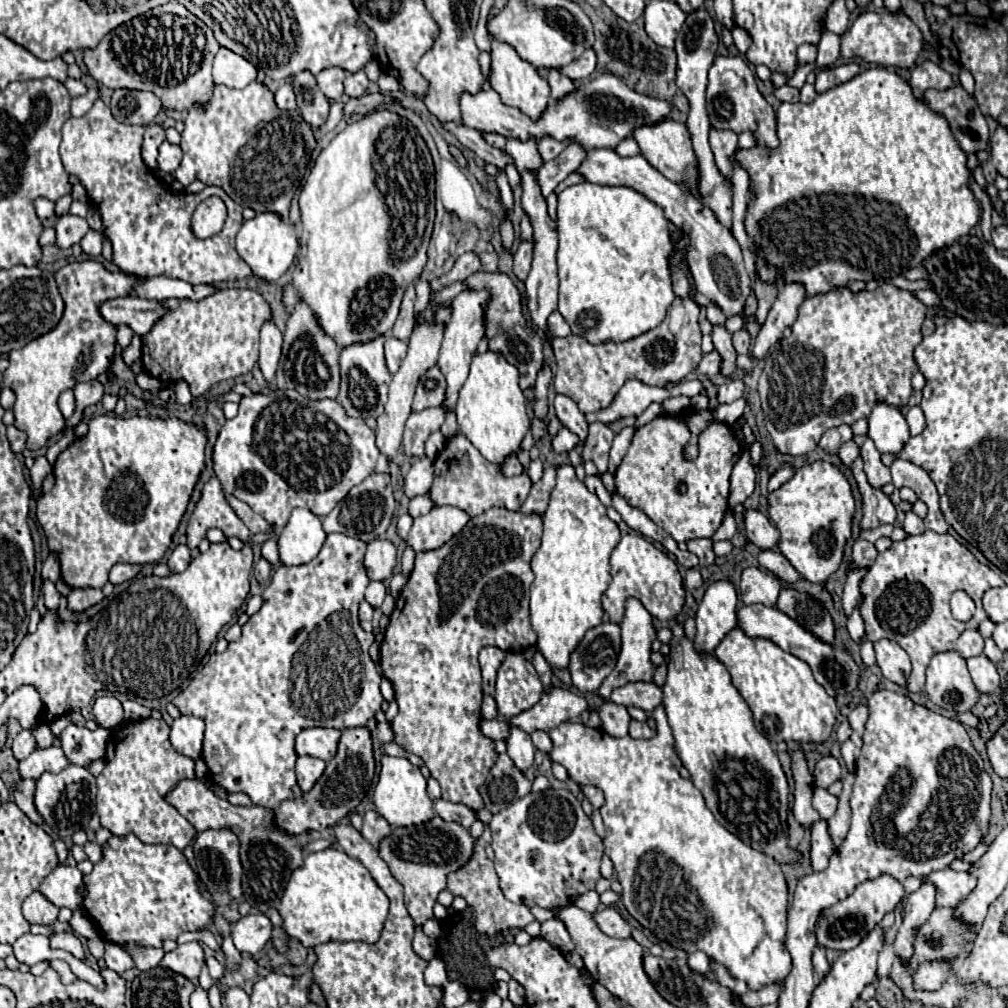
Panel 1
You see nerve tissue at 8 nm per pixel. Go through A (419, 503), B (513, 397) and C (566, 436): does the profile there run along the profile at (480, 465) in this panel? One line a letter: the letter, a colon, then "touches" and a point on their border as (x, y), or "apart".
A: touches (431, 499)
B: touches (477, 448)
C: apart

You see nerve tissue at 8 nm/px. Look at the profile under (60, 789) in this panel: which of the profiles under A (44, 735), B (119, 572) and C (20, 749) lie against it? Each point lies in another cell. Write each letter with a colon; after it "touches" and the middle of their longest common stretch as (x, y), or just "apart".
A: apart
B: apart
C: apart

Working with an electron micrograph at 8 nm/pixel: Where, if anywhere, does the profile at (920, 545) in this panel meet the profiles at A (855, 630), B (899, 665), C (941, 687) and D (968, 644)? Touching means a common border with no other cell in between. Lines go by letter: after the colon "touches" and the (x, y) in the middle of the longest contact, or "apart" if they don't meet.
A: touches (862, 619)
B: touches (903, 650)
C: touches (928, 664)
D: touches (961, 633)

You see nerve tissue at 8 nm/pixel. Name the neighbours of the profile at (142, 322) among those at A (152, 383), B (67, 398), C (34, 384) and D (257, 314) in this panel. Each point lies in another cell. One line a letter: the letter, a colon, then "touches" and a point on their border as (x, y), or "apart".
A: apart
B: apart
C: touches (104, 303)
D: touches (159, 319)

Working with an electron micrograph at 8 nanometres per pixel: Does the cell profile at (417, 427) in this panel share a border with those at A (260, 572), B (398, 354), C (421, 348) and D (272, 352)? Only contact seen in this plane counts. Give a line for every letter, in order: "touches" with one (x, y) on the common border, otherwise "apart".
A: apart
B: apart
C: touches (403, 431)
D: apart

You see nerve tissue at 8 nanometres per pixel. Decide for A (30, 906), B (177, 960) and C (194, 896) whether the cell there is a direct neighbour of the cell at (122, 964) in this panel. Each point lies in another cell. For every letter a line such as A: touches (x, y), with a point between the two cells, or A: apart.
A: apart
B: apart
C: touches (115, 944)

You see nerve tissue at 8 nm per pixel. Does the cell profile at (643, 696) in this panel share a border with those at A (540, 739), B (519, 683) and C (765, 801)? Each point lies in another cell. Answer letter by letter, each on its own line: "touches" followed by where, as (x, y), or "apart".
A: apart
B: apart
C: touches (662, 694)

